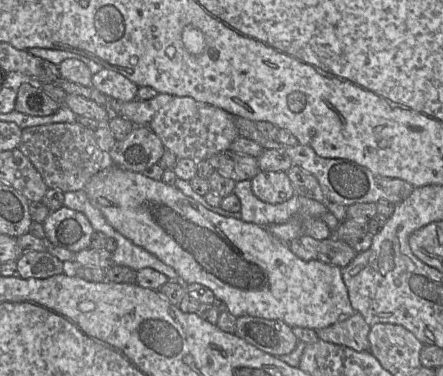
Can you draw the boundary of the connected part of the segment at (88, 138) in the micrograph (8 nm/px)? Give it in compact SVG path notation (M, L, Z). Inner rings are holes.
M53 123L24 128L18 148L31 161L48 188L60 189L63 193L83 190L89 179L108 162L107 154L96 143L95 130L78 123Z

